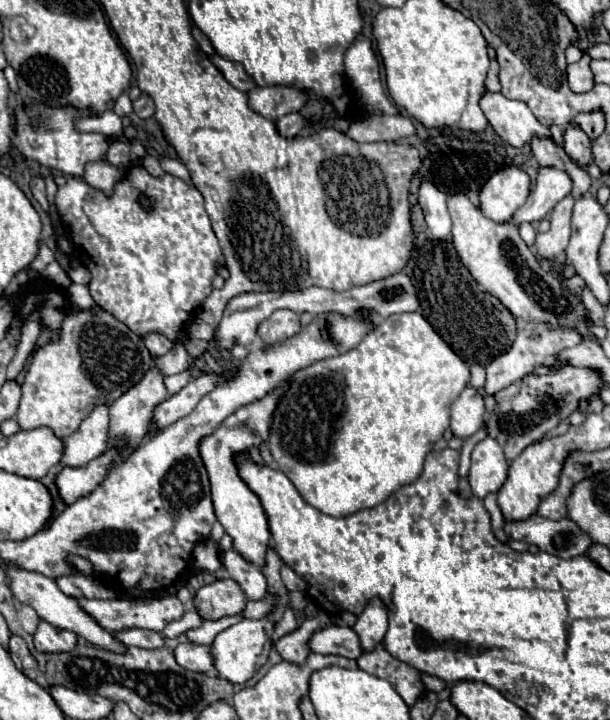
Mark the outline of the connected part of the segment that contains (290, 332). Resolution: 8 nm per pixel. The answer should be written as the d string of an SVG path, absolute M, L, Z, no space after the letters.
M276 310L272 312L272 316L268 316L268 320L260 322L258 336L262 338L264 344L278 344L298 334L300 330L302 326L300 326L298 314L294 314L292 310Z

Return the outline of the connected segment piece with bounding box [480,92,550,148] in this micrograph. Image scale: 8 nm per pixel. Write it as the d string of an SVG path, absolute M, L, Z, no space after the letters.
M486 92L480 100L480 108L494 132L508 146L522 148L534 138L550 138L550 128L542 126L524 102L510 100L504 94Z

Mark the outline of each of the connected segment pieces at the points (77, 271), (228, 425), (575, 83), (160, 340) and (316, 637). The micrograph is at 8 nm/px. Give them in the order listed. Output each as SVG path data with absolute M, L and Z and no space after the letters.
M78 266L78 268L72 268L70 272L70 278L72 278L72 282L76 282L76 284L88 284L90 282L90 272L84 268L84 266Z
M286 384L276 388L274 392L270 392L262 400L252 402L248 406L242 406L232 416L228 416L214 434L206 436L200 442L200 454L202 454L204 466L210 474L214 514L216 514L218 522L224 526L224 532L232 538L234 550L244 560L256 564L258 568L262 568L266 564L266 550L268 550L268 544L270 544L268 518L262 510L262 504L258 500L258 496L238 476L238 470L236 470L236 464L234 464L234 454L236 452L246 452L248 446L258 446L260 442L268 440L272 412L274 412L280 396L284 394L284 390L286 390Z
M584 54L580 62L568 66L568 86L572 92L582 94L592 90L594 80L592 80L592 70L590 70L590 56Z
M156 332L144 336L144 344L146 344L146 348L150 350L150 354L152 354L154 358L164 356L164 354L168 354L168 352L174 348L174 342L172 342L172 340L168 340L166 336L156 334Z
M328 626L314 632L308 646L316 654L336 654L344 658L358 658L362 654L360 640L348 626Z

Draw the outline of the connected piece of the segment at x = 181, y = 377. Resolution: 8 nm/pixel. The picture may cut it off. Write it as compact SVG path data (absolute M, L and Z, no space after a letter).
M184 370L184 372L176 374L176 376L166 376L166 378L164 378L164 386L166 386L168 394L172 396L172 394L176 394L178 390L182 390L182 388L188 384L188 380L190 380L190 370Z

